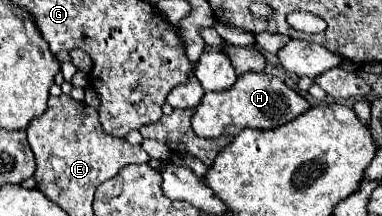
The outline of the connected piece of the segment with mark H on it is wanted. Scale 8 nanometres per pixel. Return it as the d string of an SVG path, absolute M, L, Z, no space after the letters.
M245 72L243 76L237 78L233 88L223 92L205 92L199 106L195 108L191 124L195 134L203 138L217 138L223 134L237 136L243 128L269 130L287 124L307 110L309 110L309 102L297 92L293 92L289 86L285 86L283 80L263 72L261 74Z

